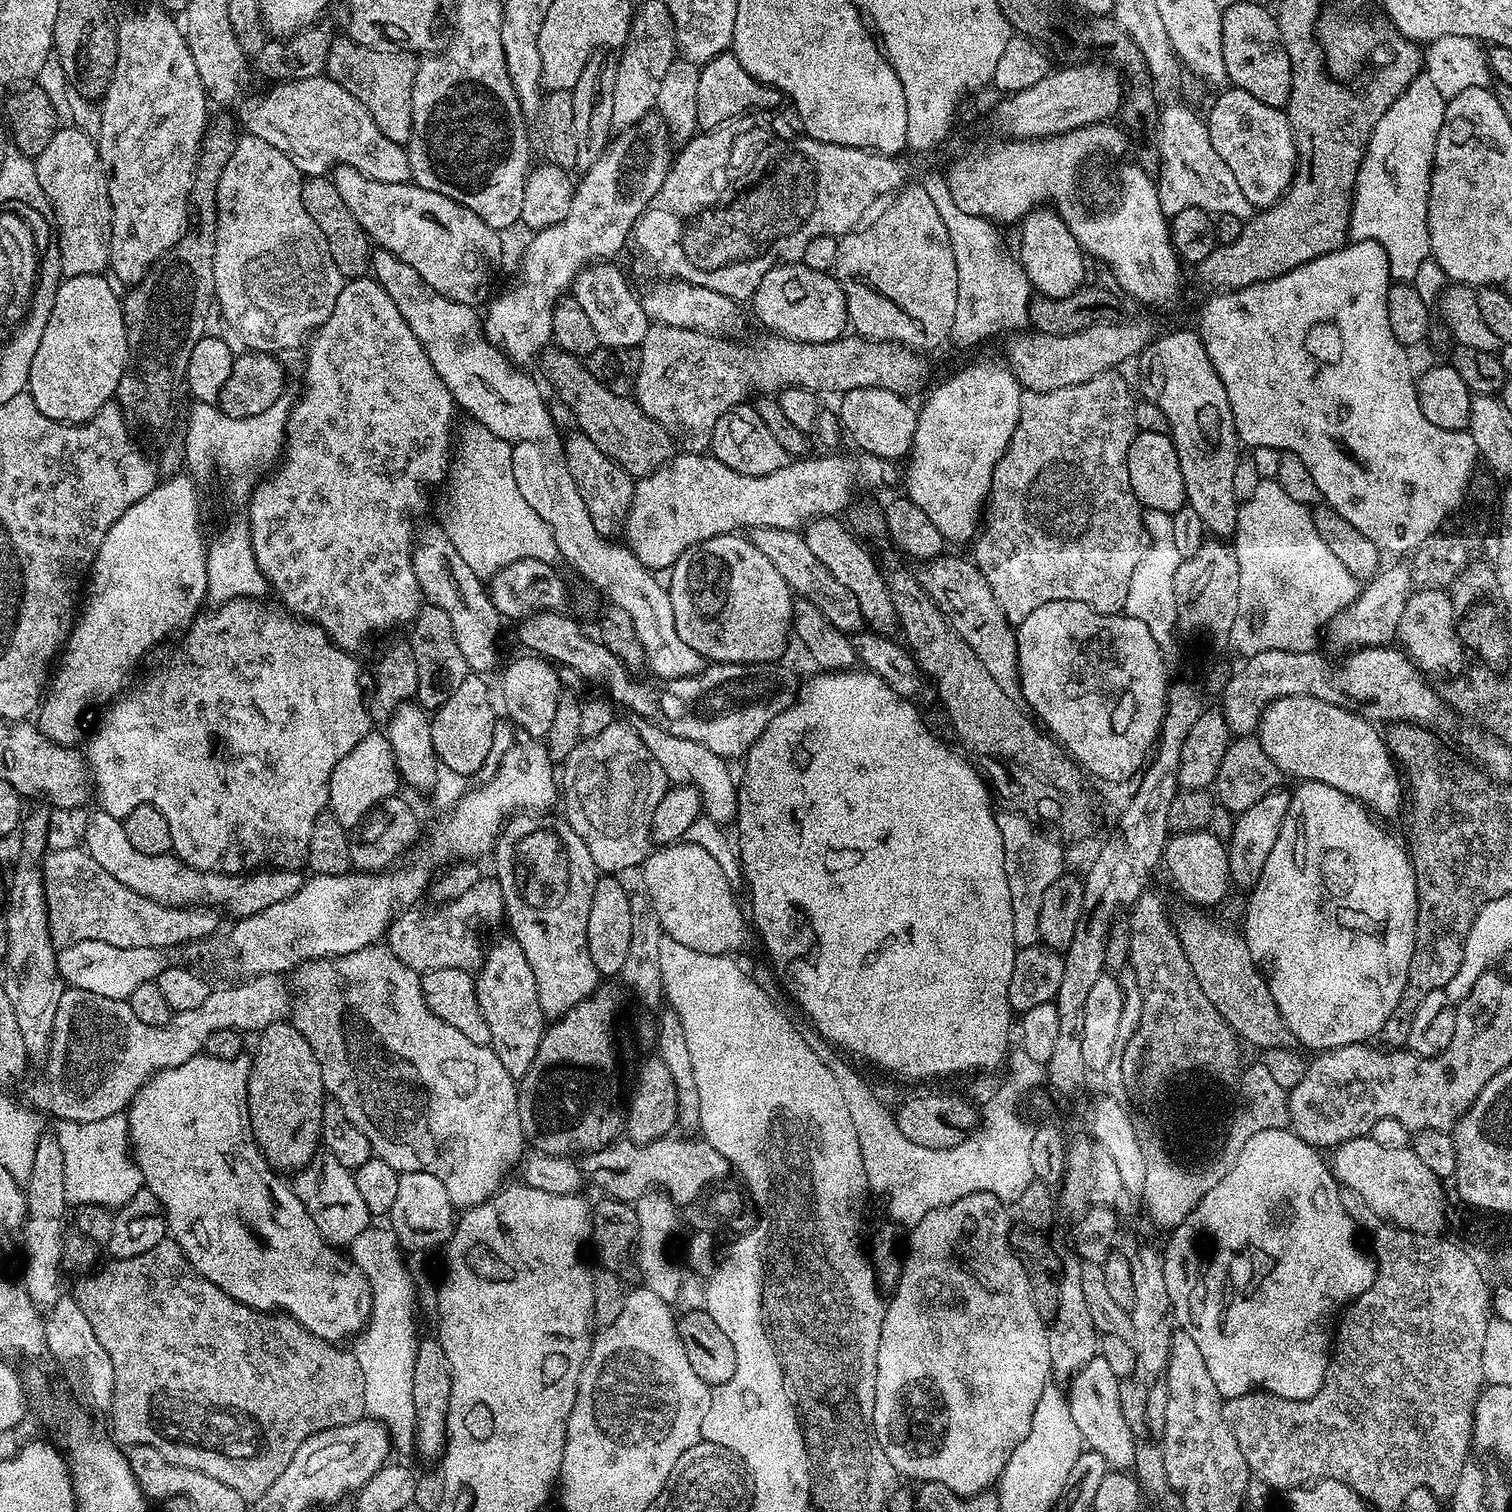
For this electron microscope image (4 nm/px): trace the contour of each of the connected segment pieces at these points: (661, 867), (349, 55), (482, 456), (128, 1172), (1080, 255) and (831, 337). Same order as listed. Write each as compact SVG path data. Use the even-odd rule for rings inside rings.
M677 842L675 844L669 844L667 846L657 847L655 850L649 852L648 857L644 859L642 865L642 873L644 872L644 888L649 900L652 901L652 906L658 914L658 918L661 920L661 926L663 928L664 936L672 936L678 942L682 942L682 946L690 946L692 950L698 950L702 954L714 954L715 956L726 956L735 953L735 948L740 948L748 940L748 928L750 932L750 924L744 916L740 913L740 904L736 901L734 893L734 886L726 878L726 874L722 874L722 866L718 866L718 862L714 862L714 858L710 858L710 854L706 854L706 850L702 850L702 846L694 846L687 842Z
M347 38L333 39L329 46L326 75L338 86L354 94L357 102L374 118L374 126L390 142L407 145L412 137L412 91L414 90L413 61L404 54L371 52Z
M468 436L459 444L454 452L454 476L456 481L452 484L452 497L448 500L448 509L444 512L443 535L458 550L458 558L474 570L474 574L481 578L495 577L498 573L526 558L535 560L546 560L549 562L557 559L558 553L554 546L554 538L550 526L538 518L534 506L522 498L522 490L518 490L518 482L514 480L514 470L512 469L512 444L506 440L495 438L484 438L488 440L475 440Z
M127 1115L98 1118L98 1122L66 1120L59 1126L54 1137L65 1159L65 1198L69 1205L101 1204L115 1210L142 1190L144 1179L130 1155Z
M1040 206L1028 213L1022 221L1024 229L1020 232L1020 256L1018 263L1024 270L1025 277L1041 296L1049 300L1073 296L1085 287L1085 253L1070 230L1064 225L1059 212L1048 206Z
M803 262L771 268L756 287L752 303L765 329L789 340L815 344L839 340L849 325L845 294L835 275L812 270Z

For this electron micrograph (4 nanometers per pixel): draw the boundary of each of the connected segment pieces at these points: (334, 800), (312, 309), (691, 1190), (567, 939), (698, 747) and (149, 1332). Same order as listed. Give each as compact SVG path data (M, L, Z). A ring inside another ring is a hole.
M369 731L367 736L334 766L334 774L330 774L330 790L328 791L327 811L345 830L355 830L363 824L364 819L373 808L377 808L387 796L397 795L401 787L400 771L394 762L394 750L390 746L387 735L383 731Z
M244 134L236 140L236 148L230 160L226 162L222 173L222 184L225 189L233 188L236 191L236 213L233 214L232 220L221 219L216 233L214 300L218 305L218 312L220 308L225 322L228 323L227 327L238 333L244 345L249 349L269 354L281 354L280 352L288 352L291 348L298 347L300 343L301 347L317 328L321 328L328 321L330 314L334 314L334 302L338 302L338 294L346 283L338 266L334 266L334 258L330 258L330 246L326 246L326 238L322 238L322 230L318 230L314 218L310 218L310 214L306 214L306 206L302 206L302 173L296 169L294 162L290 162L290 158L286 158L286 154L282 154L282 150L270 146L270 142L262 142L262 138Z
M669 1134L646 1145L633 1144L627 1138L609 1143L607 1148L600 1148L583 1157L583 1175L587 1179L589 1176L613 1200L635 1202L643 1192L663 1190L678 1206L691 1204L701 1195L700 1188L706 1187L711 1180L726 1179L728 1172L730 1173L730 1165L728 1159L718 1154L718 1150L714 1150L714 1146L703 1139L692 1140L696 1138L676 1135Z
M566 822L552 824L549 828L532 828L519 836L512 832L501 835L496 841L495 879L500 882L504 895L504 911L506 921L513 928L514 938L522 946L522 954L526 954L526 962L530 962L530 970L534 970L534 982L538 986L538 1002L542 1006L545 1017L555 1022L561 1016L567 1016L571 1009L597 991L601 983L600 972L590 962L590 950L586 938L586 922L590 918L590 906L594 898L598 869L594 858L590 858L590 850L586 850L586 842L578 838L578 834Z
M644 718L635 725L637 734L650 750L650 754L662 766L666 778L673 785L689 784L700 794L703 815L709 816L721 826L728 826L736 819L737 781L732 781L728 773L729 761L725 757L714 754L702 742L690 742L690 738L678 738L667 727L659 723L651 724L651 719ZM660 727L660 728L659 728Z
M166 1238L154 1250L146 1250L146 1254L138 1254L129 1260L109 1259L108 1265L101 1272L91 1273L92 1281L88 1285L80 1284L74 1289L74 1295L82 1306L82 1314L90 1321L94 1335L98 1342L102 1342L102 1350L110 1354L110 1362L114 1365L114 1398L110 1409L112 1416L111 1439L121 1446L145 1444L154 1446L166 1462L174 1462L178 1466L186 1466L190 1470L202 1470L210 1474L210 1478L218 1478L230 1490L238 1490L246 1502L262 1498L274 1482L290 1466L290 1458L298 1454L298 1446L306 1442L316 1432L324 1432L328 1428L337 1428L353 1424L365 1419L363 1398L365 1397L365 1383L362 1378L361 1367L355 1360L355 1354L347 1347L331 1340L318 1338L318 1334L310 1334L306 1326L302 1326L283 1311L259 1312L256 1308L246 1306L230 1294L218 1290L214 1282L202 1278L192 1268L192 1264L184 1256L184 1251L177 1246L176 1241Z

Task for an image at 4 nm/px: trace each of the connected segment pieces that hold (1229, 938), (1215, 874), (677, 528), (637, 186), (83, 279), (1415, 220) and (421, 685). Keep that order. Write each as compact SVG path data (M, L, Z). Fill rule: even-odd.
M1184 906L1180 913L1175 913L1174 927L1176 936L1180 939L1180 945L1184 951L1184 957L1190 962L1190 970L1194 970L1194 978L1198 986L1202 986L1202 994L1210 998L1214 1010L1222 1014L1222 1018L1231 1026L1237 1037L1244 1039L1258 1048L1293 1048L1297 1045L1297 1038L1286 1026L1278 1006L1268 989L1268 982L1264 979L1263 972L1257 968L1250 950L1246 946L1243 935L1227 932L1220 924L1215 924L1208 917L1203 916L1203 911L1192 906Z
M1212 830L1175 833L1164 848L1162 864L1168 867L1177 890L1188 899L1185 901L1189 905L1220 904L1227 898L1232 878L1228 849L1225 841L1219 840Z
M684 452L673 455L664 467L649 476L639 477L632 490L632 507L628 518L622 525L623 535L628 535L627 543L633 556L649 570L656 568L671 569L676 559L688 548L693 548L701 540L715 536L726 536L737 530L754 528L790 528L799 529L817 516L839 517L853 503L852 486L856 476L850 461L836 454L824 454L811 458L796 458L782 465L774 474L747 476L730 470L718 462L711 454L699 456L696 452Z
M620 134L609 143L604 149L598 162L590 171L583 173L575 185L573 202L570 205L566 218L556 225L544 228L535 233L533 241L526 247L523 260L520 262L518 279L520 284L513 286L509 292L504 292L482 316L482 327L484 335L488 337L491 344L496 345L513 364L517 366L528 366L528 363L535 361L540 353L545 351L553 343L552 327L554 318L552 308L571 289L576 275L587 268L593 262L604 262L615 252L620 252L624 248L624 240L631 237L632 229L636 226L636 221L632 216L639 218L646 209L648 203L662 190L662 182L666 178L668 169L671 168L674 159L673 153L668 153L668 148L664 144L648 144L645 148L632 148L632 140L628 134ZM633 157L636 164L640 164L640 172L628 172L628 159ZM612 176L624 176L624 184L628 188L612 188Z
M103 275L99 276L70 276L61 279L59 288L52 293L52 309L50 314L44 317L44 329L42 330L42 342L38 342L38 350L34 350L34 358L30 362L30 374L28 375L29 396L34 398L34 406L46 414L46 418L54 418L59 424L83 424L86 420L93 420L103 408L115 397L116 387L124 373L124 367L128 364L128 347L126 346L126 328L124 326L124 310L121 297L112 293L110 285L104 281Z
M1417 78L1382 114L1368 140L1368 150L1356 175L1356 187L1352 189L1352 213L1348 215L1348 230L1353 241L1373 240L1382 246L1388 259L1388 275L1396 282L1411 282L1418 266L1429 259L1432 247L1428 233L1428 195L1434 150L1438 146L1438 130L1442 130L1444 115L1448 109L1446 99L1427 78Z
M425 603L412 621L410 631L414 662L418 662L418 690L414 700L425 710L435 710L443 706L458 686L462 686L462 678L470 675L470 669L466 658L462 658L462 650L458 650L458 638L454 626L450 626L450 618L446 618L446 610Z

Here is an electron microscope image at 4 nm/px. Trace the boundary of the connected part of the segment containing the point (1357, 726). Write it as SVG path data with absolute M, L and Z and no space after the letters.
M1280 696L1261 712L1258 739L1270 762L1285 777L1293 776L1296 782L1334 786L1334 790L1342 790L1342 794L1353 796L1373 813L1396 812L1403 800L1405 803L1406 784L1402 779L1401 769L1392 753L1388 751L1387 739L1376 728L1379 727L1359 712L1352 712L1330 702L1322 702L1313 696Z

